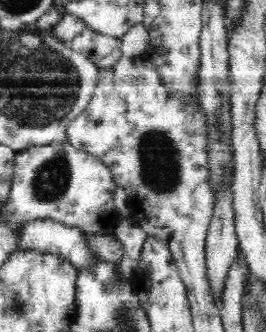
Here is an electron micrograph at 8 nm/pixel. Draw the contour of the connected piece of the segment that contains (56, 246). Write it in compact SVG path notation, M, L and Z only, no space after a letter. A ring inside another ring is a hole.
M47 219L27 220L17 227L18 249L49 252L67 259L77 269L101 261L88 249L86 233Z

